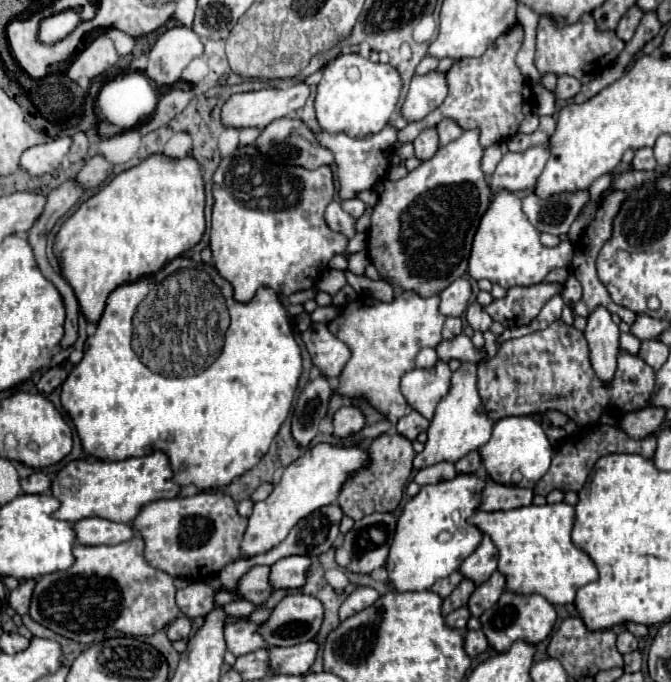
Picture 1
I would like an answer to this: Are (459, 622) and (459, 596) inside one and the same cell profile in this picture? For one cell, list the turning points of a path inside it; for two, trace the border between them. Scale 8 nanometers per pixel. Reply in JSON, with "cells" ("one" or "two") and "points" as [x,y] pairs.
{"cells":"two","points":[[446,615],[450,614],[451,612],[454,612],[455,610],[457,610],[457,608],[462,608],[463,606],[468,605]]}

